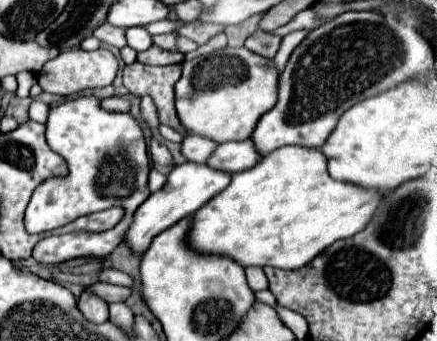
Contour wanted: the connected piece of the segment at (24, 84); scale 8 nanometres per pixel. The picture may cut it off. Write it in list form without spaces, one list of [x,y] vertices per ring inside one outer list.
[[[32,74],[32,76],[16,76],[16,78],[18,78],[18,90],[16,90],[16,94],[20,98],[26,98],[28,92],[30,92],[30,88],[36,84],[36,74]]]

